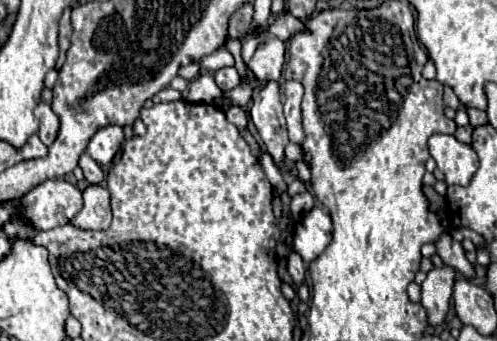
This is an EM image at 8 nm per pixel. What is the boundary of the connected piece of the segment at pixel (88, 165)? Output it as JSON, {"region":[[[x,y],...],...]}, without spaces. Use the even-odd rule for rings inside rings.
{"region":[[[84,154],[84,156],[80,158],[80,168],[84,170],[84,176],[86,176],[88,184],[100,184],[100,182],[104,180],[102,168],[100,168],[88,154]]]}

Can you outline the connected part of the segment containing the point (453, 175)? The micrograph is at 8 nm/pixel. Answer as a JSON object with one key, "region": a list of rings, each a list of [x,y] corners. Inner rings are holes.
{"region":[[[434,134],[428,140],[428,144],[430,144],[430,156],[444,172],[446,184],[468,186],[478,168],[478,156],[472,150],[472,146],[462,144],[454,136],[446,134]]]}

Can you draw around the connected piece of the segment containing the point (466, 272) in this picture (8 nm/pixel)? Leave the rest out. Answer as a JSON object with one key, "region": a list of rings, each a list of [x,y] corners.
{"region":[[[444,234],[444,236],[440,236],[436,246],[438,246],[438,254],[440,254],[440,258],[444,260],[446,266],[454,268],[464,278],[470,278],[470,280],[476,278],[474,264],[466,258],[466,252],[464,252],[460,242],[454,242],[450,234]]]}

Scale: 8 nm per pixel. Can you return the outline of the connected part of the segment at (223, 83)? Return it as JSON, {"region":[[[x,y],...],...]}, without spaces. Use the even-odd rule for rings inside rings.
{"region":[[[222,68],[216,72],[216,84],[222,90],[232,90],[240,82],[240,74],[236,68]]]}

